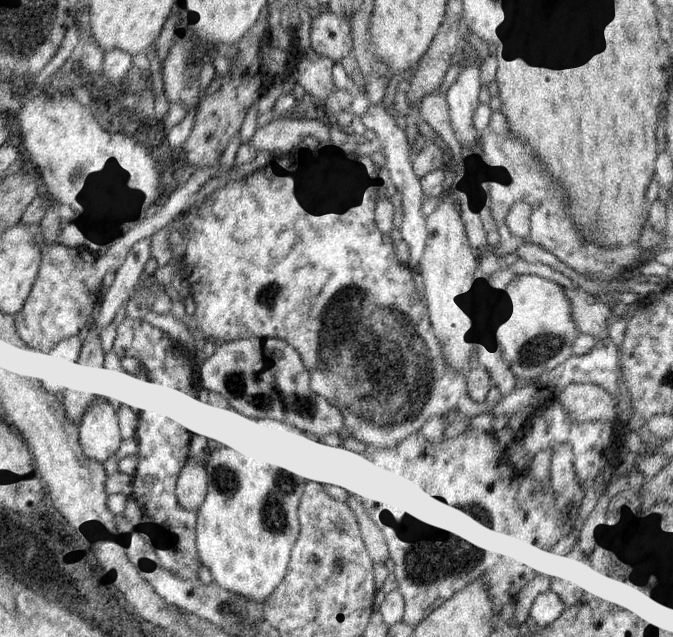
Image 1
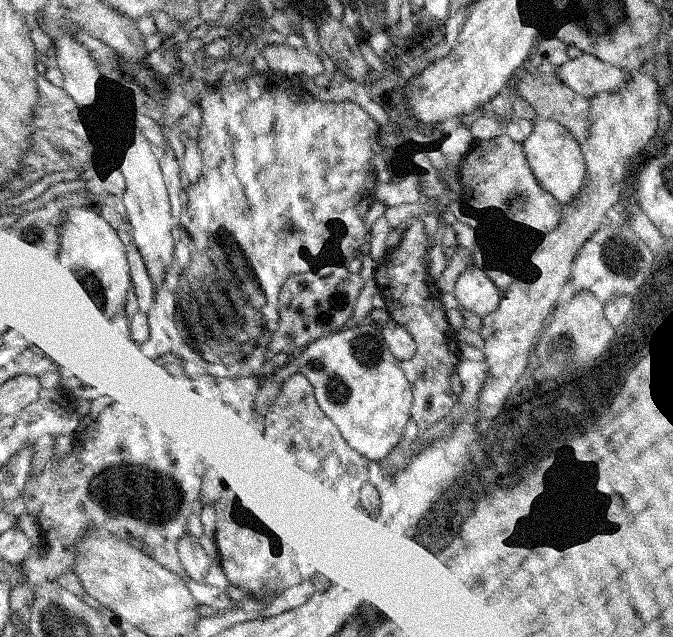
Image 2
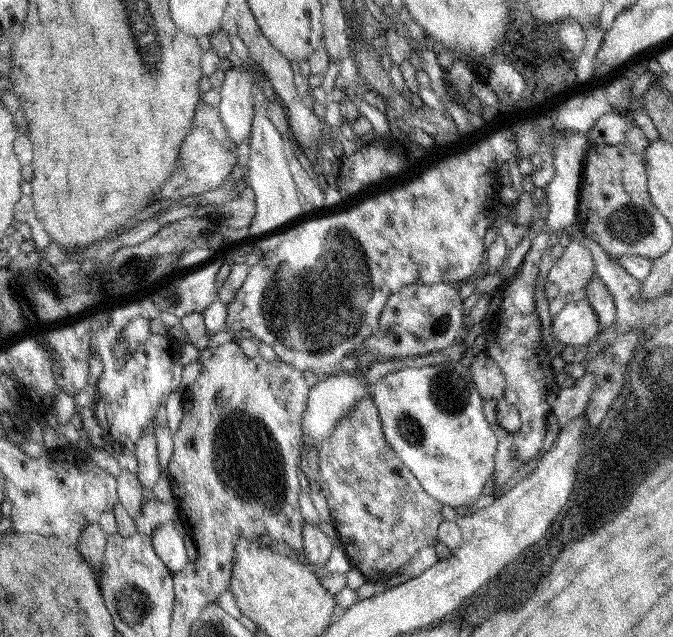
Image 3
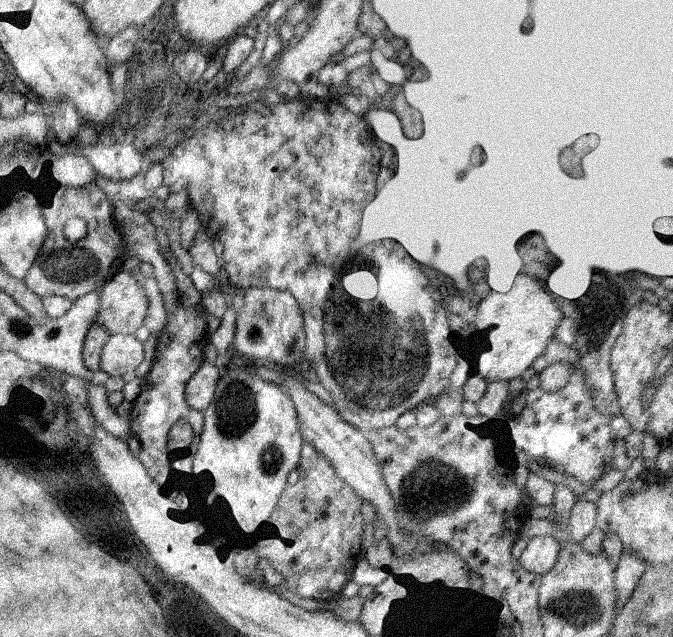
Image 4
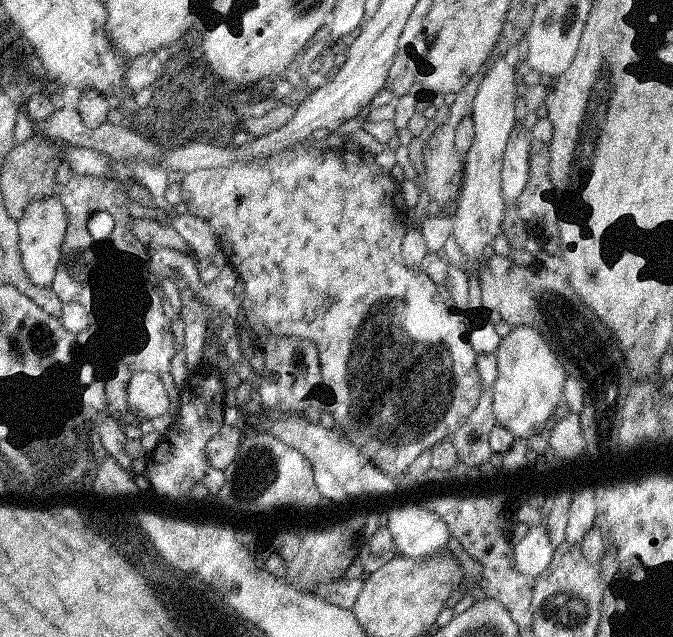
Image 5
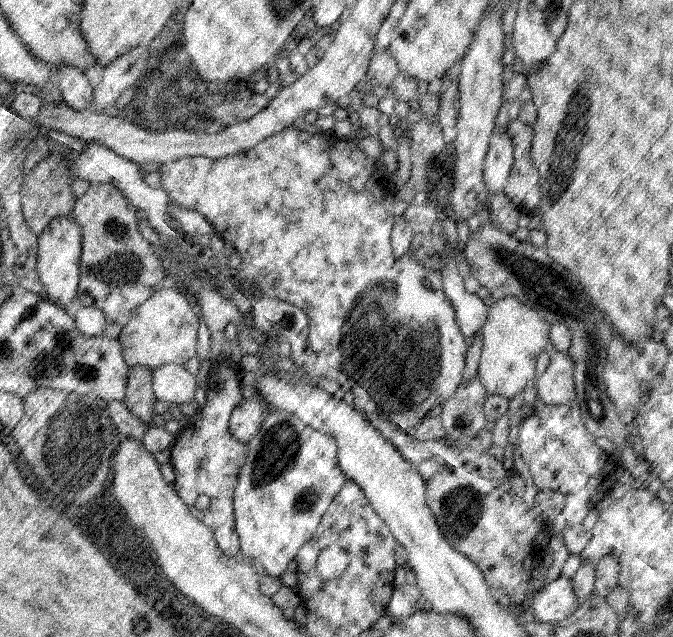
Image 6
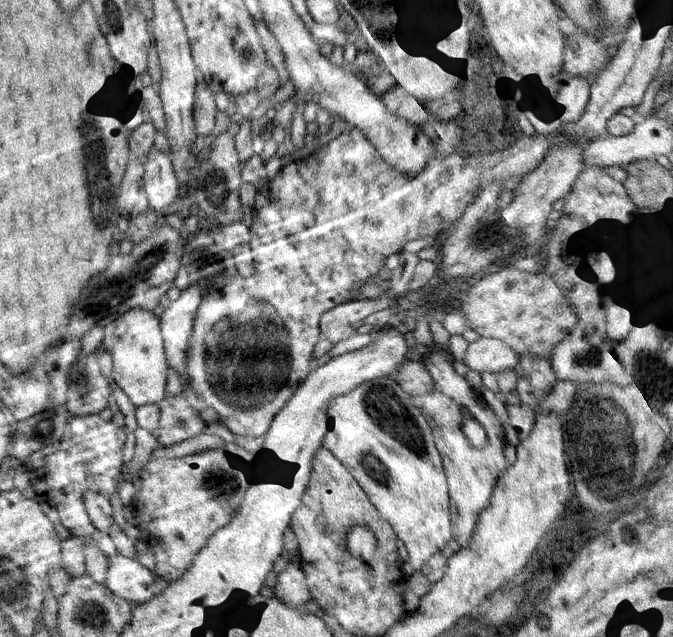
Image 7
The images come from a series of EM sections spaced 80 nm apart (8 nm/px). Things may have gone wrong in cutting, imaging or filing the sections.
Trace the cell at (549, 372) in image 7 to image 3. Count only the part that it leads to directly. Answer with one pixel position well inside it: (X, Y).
(596, 292)

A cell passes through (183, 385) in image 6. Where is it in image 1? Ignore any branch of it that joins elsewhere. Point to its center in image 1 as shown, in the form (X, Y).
(99, 431)

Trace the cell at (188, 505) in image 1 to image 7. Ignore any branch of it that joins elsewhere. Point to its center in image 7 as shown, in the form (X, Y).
(413, 378)

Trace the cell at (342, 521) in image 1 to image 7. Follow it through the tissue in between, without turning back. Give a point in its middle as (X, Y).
(368, 599)

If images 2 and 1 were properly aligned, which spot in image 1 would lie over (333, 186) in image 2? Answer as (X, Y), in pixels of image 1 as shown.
(219, 266)

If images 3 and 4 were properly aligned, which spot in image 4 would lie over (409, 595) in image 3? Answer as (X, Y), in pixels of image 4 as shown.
(292, 618)

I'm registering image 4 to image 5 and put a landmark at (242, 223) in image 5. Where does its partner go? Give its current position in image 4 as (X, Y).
(222, 190)

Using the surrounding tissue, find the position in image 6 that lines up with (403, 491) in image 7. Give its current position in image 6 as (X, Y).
(283, 522)

